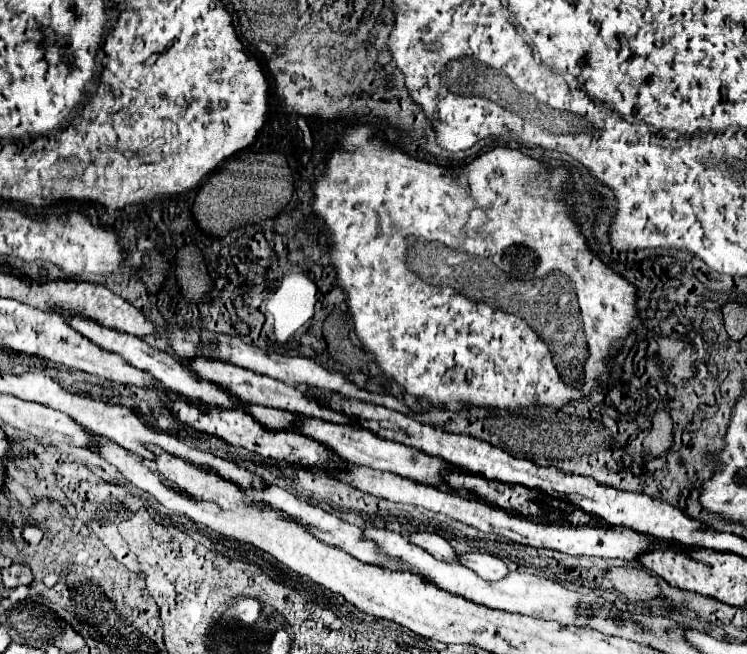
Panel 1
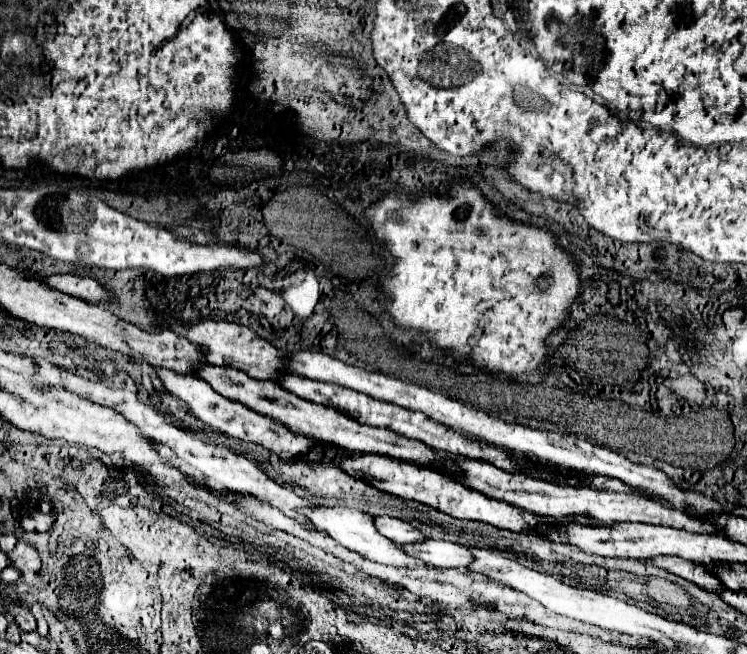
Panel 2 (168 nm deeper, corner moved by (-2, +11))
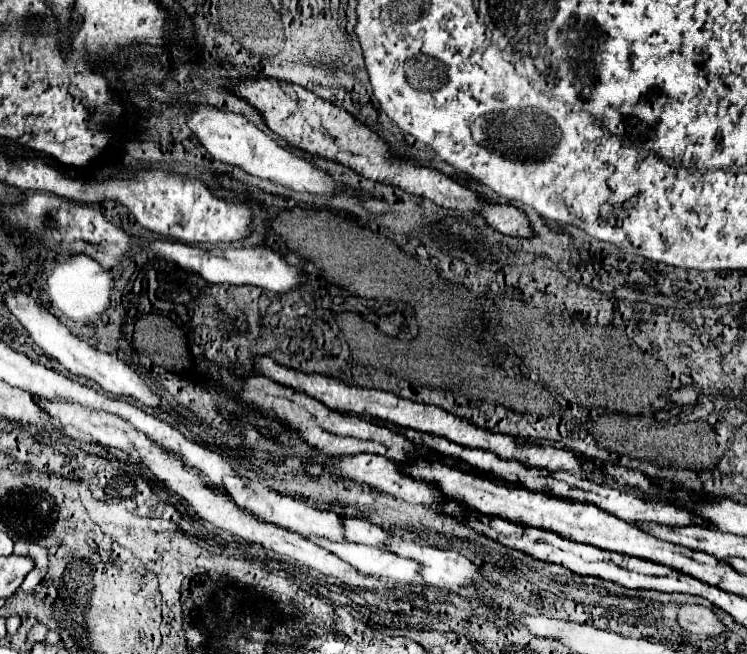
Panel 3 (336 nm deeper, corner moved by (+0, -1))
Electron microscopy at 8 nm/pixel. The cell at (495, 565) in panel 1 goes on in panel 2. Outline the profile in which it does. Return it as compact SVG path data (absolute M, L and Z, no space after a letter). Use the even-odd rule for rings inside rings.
M424 540L420 544L402 544L400 546L408 556L422 560L424 564L436 568L462 568L470 562L470 550L452 542Z

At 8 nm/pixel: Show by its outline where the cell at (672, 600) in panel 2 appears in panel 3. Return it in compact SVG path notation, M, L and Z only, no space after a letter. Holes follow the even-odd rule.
M682 604L678 606L676 622L680 628L692 632L692 634L706 634L706 636L716 636L722 634L726 628L724 624L714 616L712 610L696 604Z

